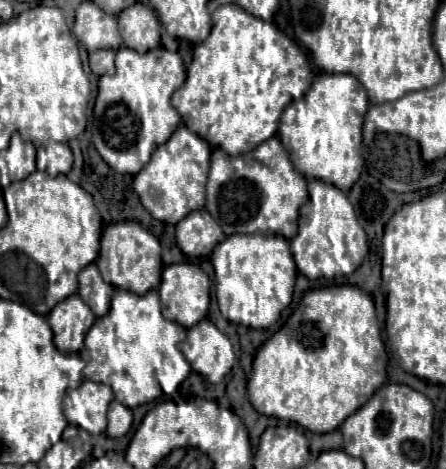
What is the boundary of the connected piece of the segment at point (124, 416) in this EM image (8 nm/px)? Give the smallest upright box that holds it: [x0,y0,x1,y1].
[107,401,131,437]

